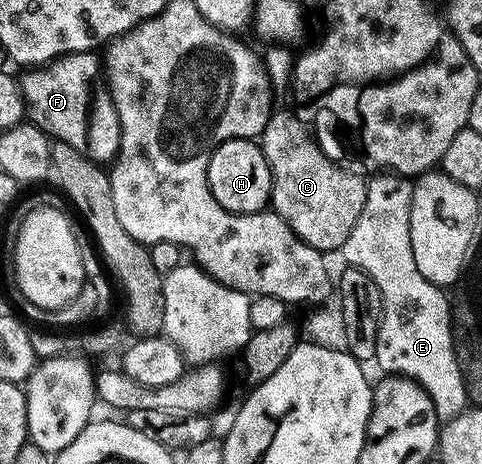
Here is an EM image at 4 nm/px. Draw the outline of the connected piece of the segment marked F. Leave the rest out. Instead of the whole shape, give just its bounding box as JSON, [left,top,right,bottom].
[18,51,120,161]

